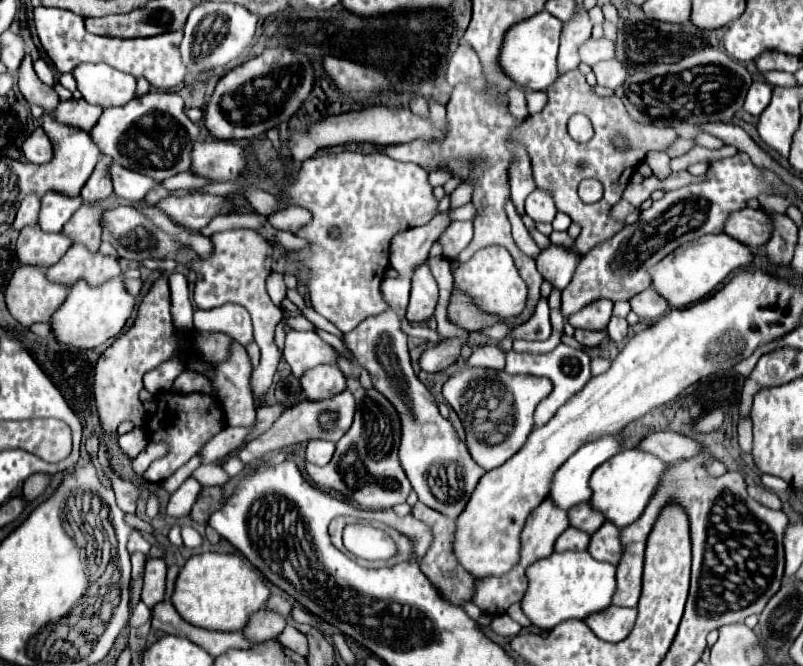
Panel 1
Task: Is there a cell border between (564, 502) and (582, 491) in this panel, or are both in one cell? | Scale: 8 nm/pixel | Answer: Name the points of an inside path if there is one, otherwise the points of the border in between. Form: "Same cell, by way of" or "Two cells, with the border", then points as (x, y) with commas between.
Same cell, by way of (573, 495)

